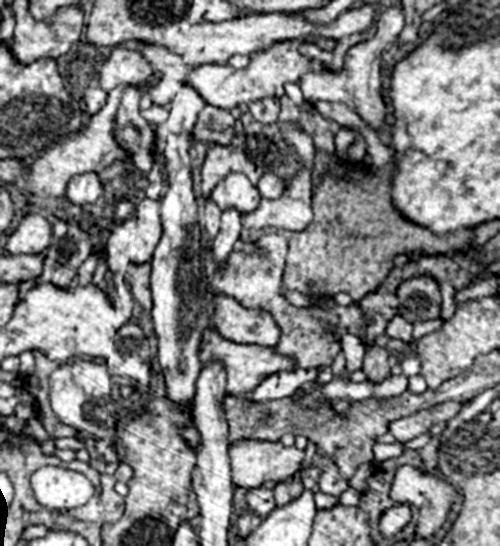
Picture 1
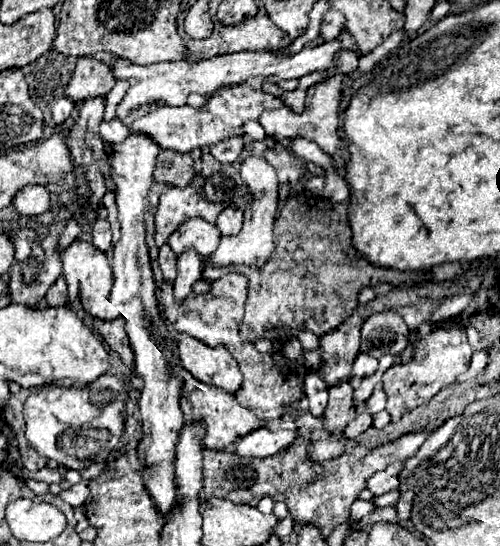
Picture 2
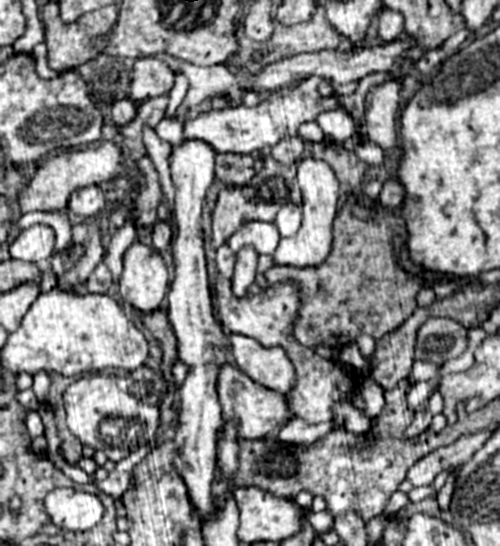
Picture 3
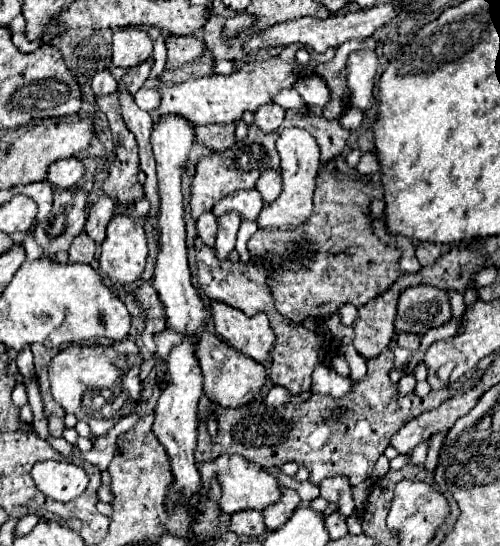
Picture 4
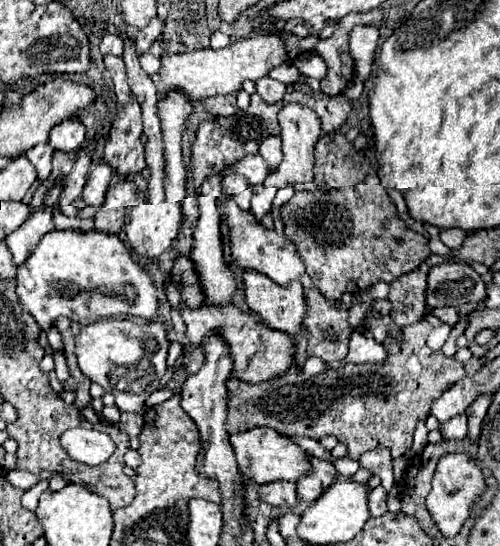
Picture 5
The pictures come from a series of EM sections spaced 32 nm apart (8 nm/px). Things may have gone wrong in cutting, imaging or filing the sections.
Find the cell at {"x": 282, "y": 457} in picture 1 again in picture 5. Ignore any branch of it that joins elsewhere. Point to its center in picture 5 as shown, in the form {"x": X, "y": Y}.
{"x": 265, "y": 456}

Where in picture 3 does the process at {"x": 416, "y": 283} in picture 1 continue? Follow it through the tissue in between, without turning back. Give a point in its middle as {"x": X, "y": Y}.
{"x": 441, "y": 339}

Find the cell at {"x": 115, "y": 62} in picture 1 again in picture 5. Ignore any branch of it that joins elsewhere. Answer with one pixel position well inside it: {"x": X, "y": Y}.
{"x": 138, "y": 9}

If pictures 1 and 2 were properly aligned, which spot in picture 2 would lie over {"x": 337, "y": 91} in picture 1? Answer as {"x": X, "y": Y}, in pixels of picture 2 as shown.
{"x": 299, "y": 128}

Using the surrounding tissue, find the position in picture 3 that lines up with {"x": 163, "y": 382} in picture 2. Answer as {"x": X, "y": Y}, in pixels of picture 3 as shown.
{"x": 204, "y": 372}

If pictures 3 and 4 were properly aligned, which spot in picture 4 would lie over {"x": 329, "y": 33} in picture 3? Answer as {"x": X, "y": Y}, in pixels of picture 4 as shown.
{"x": 308, "y": 1}

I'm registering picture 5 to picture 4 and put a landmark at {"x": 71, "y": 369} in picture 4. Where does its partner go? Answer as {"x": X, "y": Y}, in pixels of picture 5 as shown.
{"x": 98, "y": 344}

